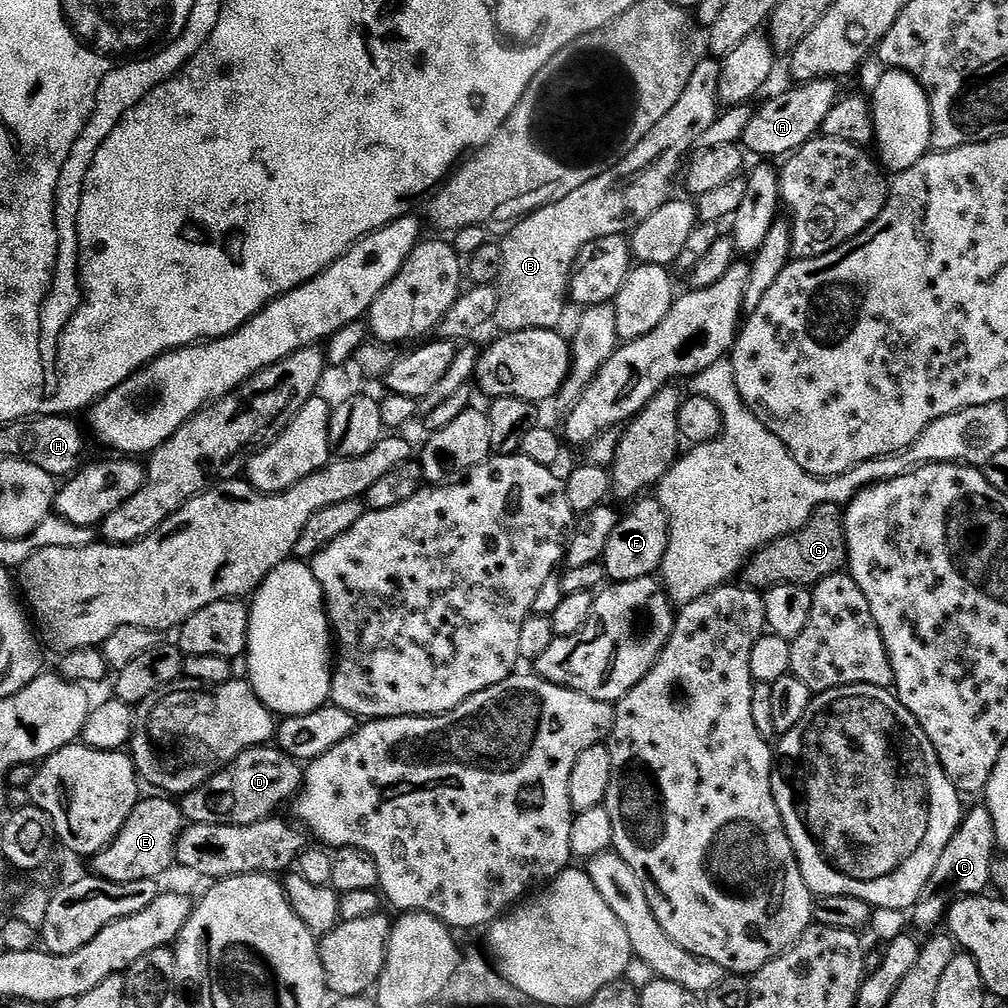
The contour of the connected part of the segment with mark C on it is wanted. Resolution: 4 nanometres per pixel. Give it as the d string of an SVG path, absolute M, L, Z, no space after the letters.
M984 806L972 808L969 812L967 809L950 842L946 842L946 850L942 850L942 858L938 858L938 866L934 866L934 874L930 874L930 882L926 882L911 909L913 926L928 932L924 934L935 933L939 929L936 927L945 923L948 908L954 901L964 896L981 895L991 882L992 863L997 855L995 852L998 852L998 845L992 813Z

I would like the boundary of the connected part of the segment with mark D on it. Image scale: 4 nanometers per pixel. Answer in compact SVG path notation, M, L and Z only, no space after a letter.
M261 746L238 754L234 762L209 778L204 787L185 792L179 806L188 824L250 826L277 815L287 800L295 801L303 787L301 761L286 755L279 746Z

